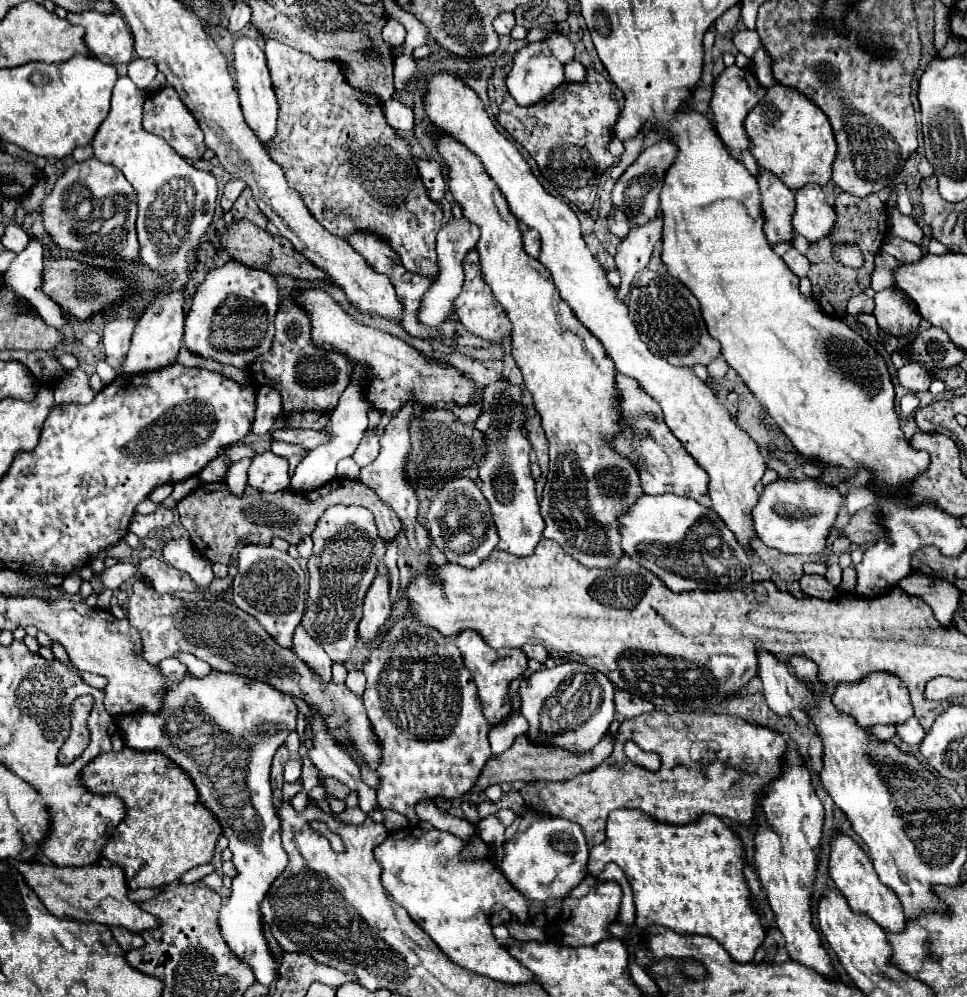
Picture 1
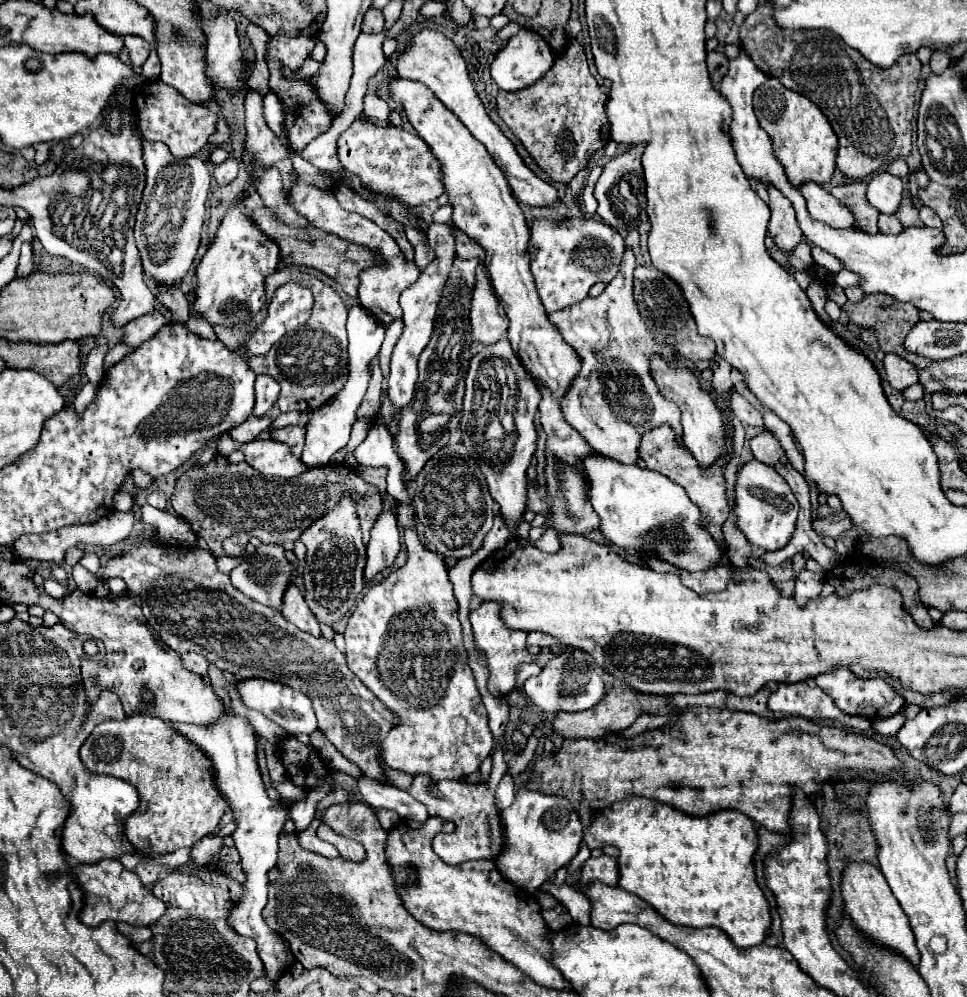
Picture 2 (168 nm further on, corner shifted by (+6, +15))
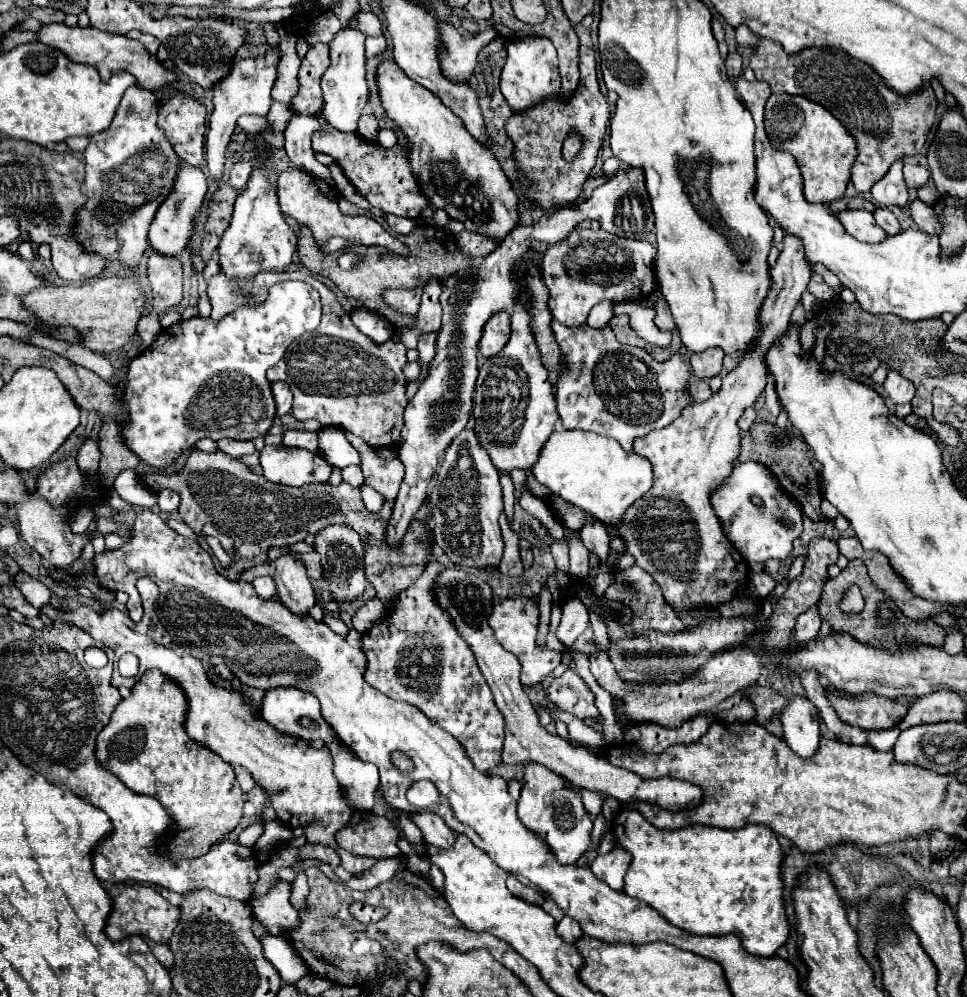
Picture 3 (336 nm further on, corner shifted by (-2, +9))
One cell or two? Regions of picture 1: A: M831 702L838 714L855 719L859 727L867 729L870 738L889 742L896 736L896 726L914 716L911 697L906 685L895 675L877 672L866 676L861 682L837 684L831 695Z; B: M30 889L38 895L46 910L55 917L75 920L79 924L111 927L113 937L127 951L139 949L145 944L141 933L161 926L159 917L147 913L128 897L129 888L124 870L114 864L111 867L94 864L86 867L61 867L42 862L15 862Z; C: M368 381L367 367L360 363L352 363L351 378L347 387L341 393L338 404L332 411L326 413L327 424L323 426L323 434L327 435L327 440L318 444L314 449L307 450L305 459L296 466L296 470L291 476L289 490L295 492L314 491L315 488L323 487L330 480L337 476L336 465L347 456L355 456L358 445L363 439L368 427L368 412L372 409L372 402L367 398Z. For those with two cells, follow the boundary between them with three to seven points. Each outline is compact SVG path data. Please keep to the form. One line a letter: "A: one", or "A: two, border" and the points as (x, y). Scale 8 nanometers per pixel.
A: two, border (895, 726), (891, 723), (874, 724), (868, 730)
B: two, border (111, 928), (121, 926), (131, 932), (140, 934)
C: one

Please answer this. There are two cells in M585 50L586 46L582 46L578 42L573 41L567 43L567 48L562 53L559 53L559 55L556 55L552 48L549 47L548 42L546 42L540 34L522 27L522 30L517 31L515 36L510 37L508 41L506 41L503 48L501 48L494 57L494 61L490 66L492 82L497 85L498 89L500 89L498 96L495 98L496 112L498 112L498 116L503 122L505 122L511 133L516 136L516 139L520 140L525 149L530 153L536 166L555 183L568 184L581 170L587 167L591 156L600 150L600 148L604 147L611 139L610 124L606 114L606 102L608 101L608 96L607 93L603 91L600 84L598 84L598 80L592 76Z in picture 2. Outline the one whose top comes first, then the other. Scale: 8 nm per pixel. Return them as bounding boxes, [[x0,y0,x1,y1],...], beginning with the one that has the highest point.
[[490,27,556,92],[495,41,611,184]]

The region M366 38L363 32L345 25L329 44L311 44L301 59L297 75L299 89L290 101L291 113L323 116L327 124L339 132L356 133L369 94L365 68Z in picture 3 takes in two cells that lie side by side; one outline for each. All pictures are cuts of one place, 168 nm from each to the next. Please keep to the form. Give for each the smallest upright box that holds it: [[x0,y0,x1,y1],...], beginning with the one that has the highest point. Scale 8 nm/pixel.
[[321,25,369,133],[290,44,330,116]]

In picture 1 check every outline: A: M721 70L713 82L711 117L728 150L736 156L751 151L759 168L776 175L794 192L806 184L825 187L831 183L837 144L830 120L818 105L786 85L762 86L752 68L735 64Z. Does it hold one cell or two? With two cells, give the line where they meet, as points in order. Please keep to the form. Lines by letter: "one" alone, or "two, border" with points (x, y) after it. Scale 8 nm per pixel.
A: two, border (767, 88), (763, 97), (747, 113), (743, 120), (744, 128), (751, 141), (751, 150)

